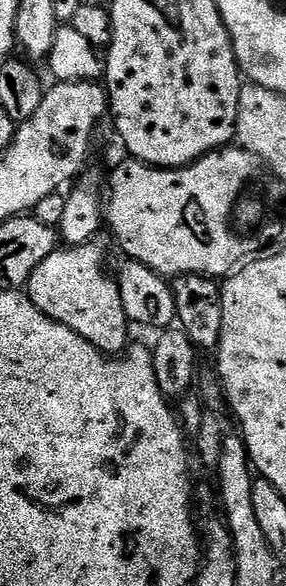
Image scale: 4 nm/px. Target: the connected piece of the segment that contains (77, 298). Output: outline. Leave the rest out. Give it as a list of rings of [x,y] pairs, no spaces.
[[[100,242],[57,247],[30,274],[26,294],[42,314],[62,322],[62,326],[70,326],[74,334],[86,338],[99,352],[120,354],[129,347],[130,323],[119,296],[117,277],[104,269],[104,248]]]

